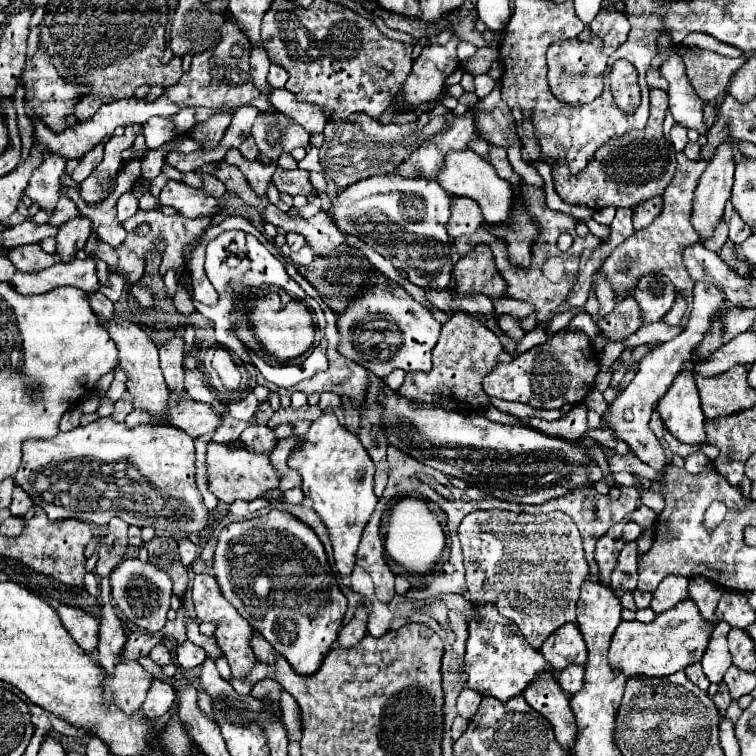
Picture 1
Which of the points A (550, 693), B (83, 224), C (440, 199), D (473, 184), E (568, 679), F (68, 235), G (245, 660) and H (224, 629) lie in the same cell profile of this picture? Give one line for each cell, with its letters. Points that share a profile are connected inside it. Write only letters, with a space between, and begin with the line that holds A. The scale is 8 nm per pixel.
A
B F
C
D
E
G H

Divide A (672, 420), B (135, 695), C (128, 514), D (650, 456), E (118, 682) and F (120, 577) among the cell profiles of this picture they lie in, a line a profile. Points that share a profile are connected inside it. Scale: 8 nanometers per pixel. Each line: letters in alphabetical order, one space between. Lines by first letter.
A
B E
C
D
F

